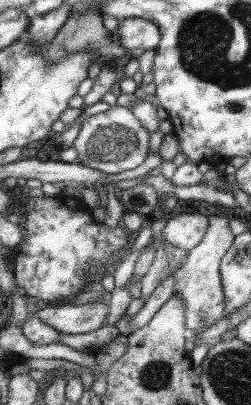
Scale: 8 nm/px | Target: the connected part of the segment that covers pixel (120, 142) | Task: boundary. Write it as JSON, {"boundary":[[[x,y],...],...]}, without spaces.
{"boundary":[[[115,104],[105,112],[86,118],[72,147],[77,151],[79,164],[108,175],[132,170],[143,164],[149,154],[149,141],[150,132],[130,107]]]}

